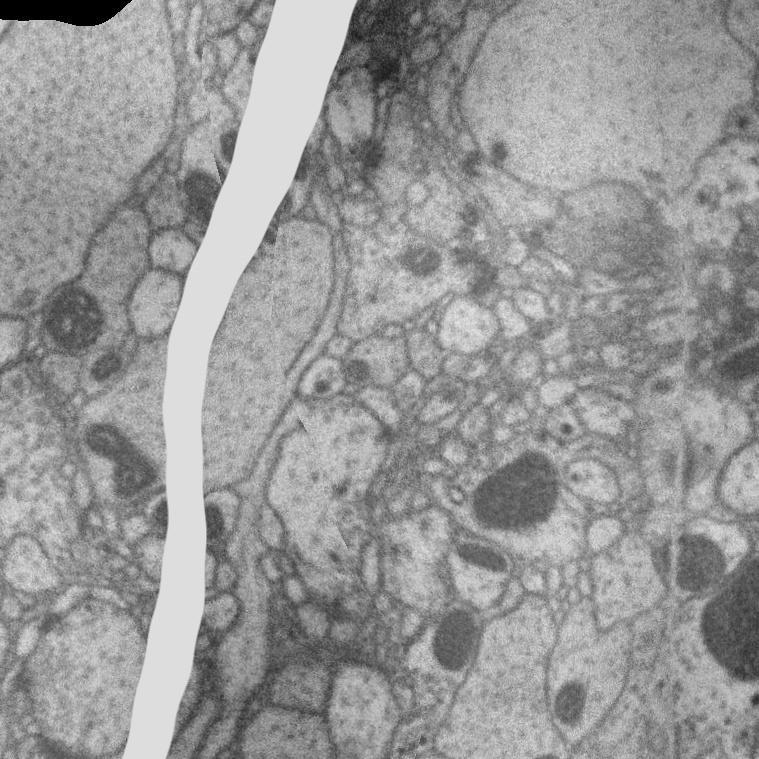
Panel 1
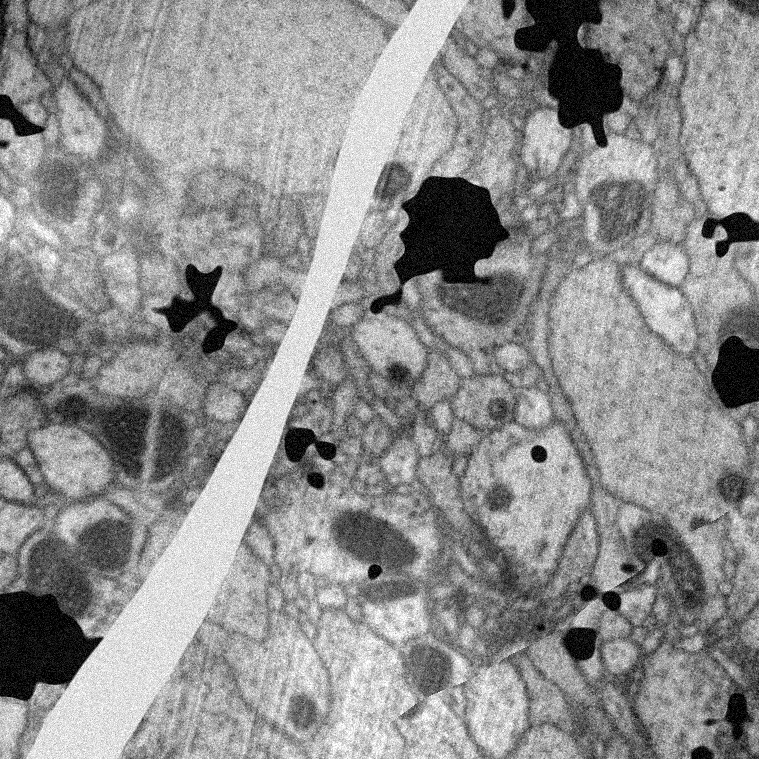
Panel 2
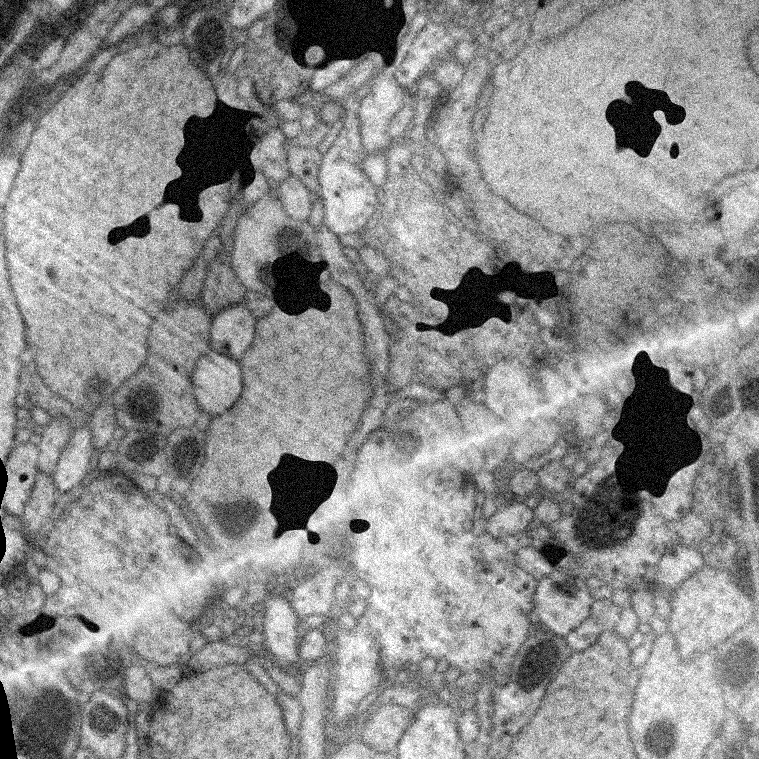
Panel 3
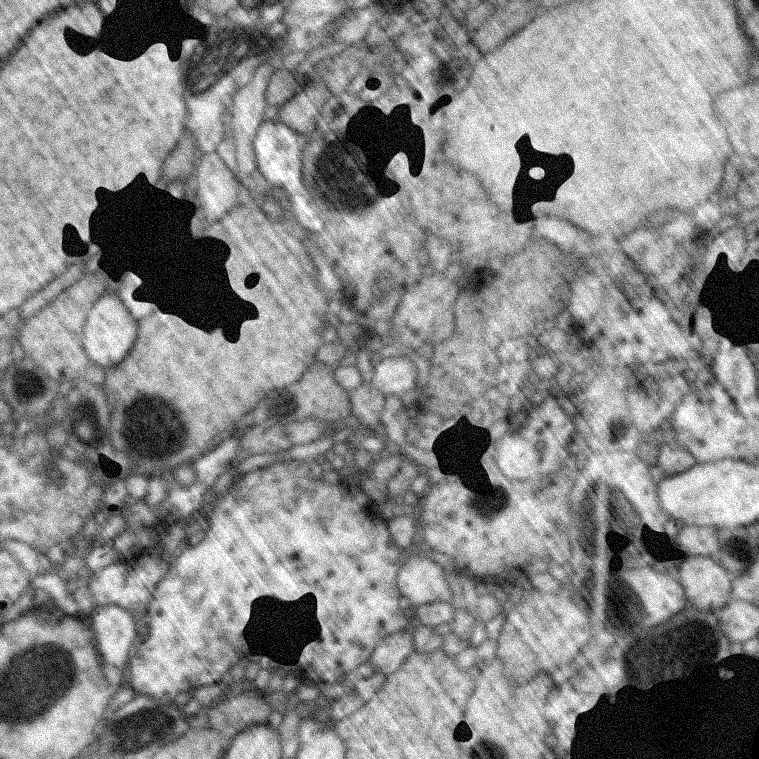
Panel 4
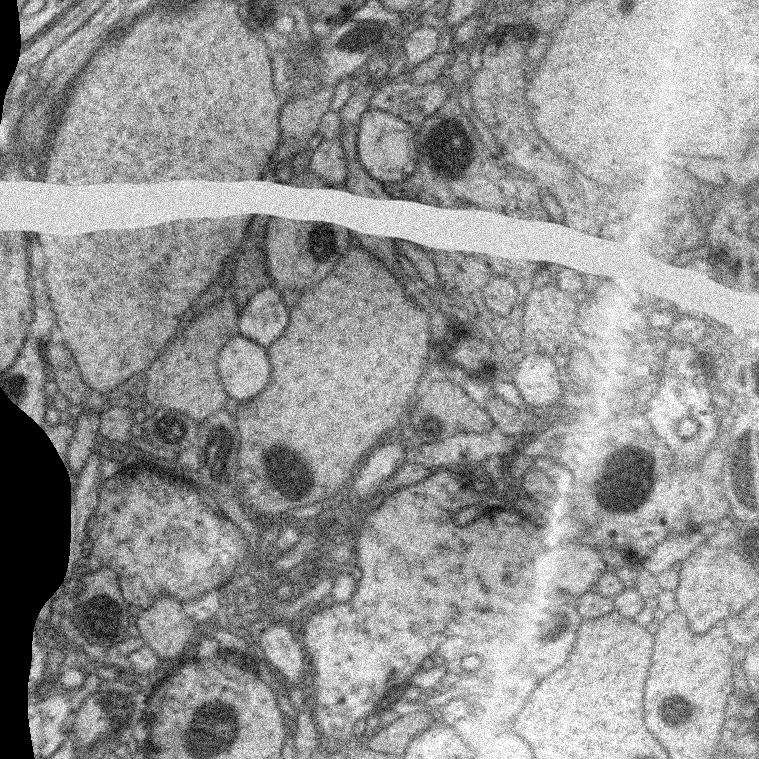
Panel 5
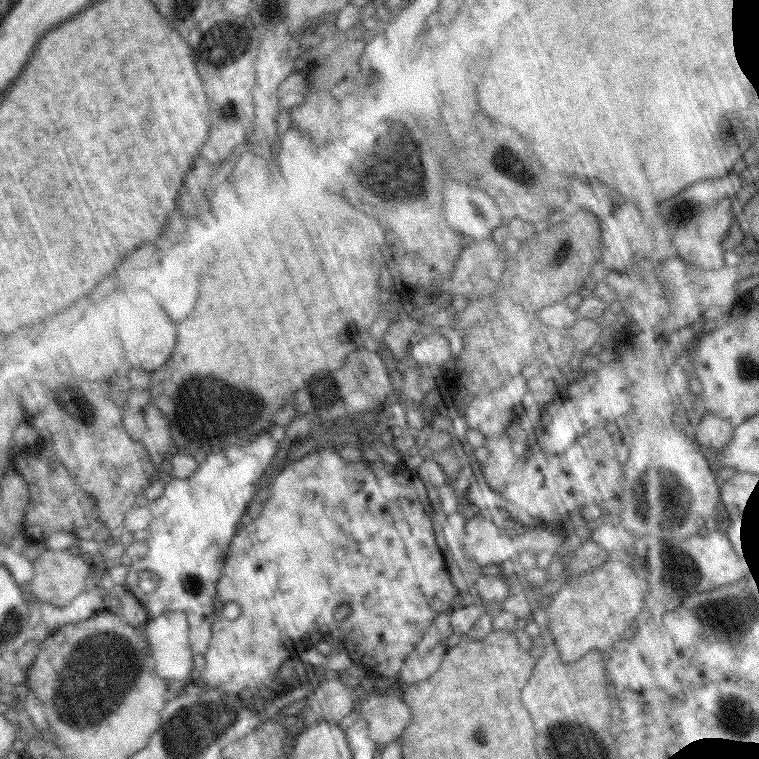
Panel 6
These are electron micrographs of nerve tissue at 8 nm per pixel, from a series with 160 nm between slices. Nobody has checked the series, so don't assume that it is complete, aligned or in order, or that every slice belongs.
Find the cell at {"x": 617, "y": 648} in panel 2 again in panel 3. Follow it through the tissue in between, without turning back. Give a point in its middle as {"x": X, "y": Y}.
{"x": 438, "y": 591}

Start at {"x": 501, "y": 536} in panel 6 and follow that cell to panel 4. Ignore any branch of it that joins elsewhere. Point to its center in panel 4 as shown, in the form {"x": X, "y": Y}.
{"x": 421, "y": 582}

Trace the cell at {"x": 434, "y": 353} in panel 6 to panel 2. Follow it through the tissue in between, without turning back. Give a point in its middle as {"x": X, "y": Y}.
{"x": 387, "y": 344}

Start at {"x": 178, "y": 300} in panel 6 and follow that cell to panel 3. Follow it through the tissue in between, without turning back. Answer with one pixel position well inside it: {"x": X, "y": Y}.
{"x": 232, "y": 332}

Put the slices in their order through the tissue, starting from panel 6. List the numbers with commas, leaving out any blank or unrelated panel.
6, 4, 5, 3, 1, 2

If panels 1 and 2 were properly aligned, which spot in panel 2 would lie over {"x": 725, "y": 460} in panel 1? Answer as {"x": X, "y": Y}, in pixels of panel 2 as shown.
{"x": 101, "y": 442}

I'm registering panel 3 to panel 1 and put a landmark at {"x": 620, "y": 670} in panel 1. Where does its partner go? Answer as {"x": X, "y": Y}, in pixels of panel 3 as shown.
{"x": 712, "y": 689}

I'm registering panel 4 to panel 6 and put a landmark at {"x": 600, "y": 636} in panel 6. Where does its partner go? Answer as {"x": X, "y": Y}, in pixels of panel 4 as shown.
{"x": 541, "y": 675}

